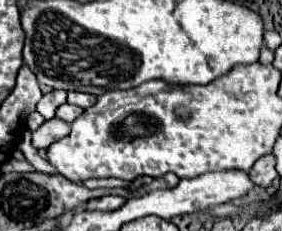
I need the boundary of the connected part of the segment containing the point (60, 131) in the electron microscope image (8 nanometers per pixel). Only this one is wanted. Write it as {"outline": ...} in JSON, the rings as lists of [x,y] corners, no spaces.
{"outline":[[[60,118],[46,120],[36,132],[32,132],[32,146],[34,148],[48,148],[50,144],[64,138],[66,134],[70,134],[70,124],[62,122]]]}

